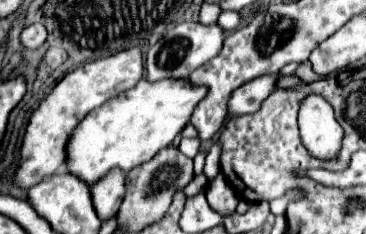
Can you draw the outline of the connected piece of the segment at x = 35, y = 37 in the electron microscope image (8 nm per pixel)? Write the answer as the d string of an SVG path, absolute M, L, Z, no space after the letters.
M30 24L30 26L26 26L22 30L20 42L22 42L24 48L36 50L36 48L40 48L46 42L46 36L48 36L48 32L46 32L44 24Z

